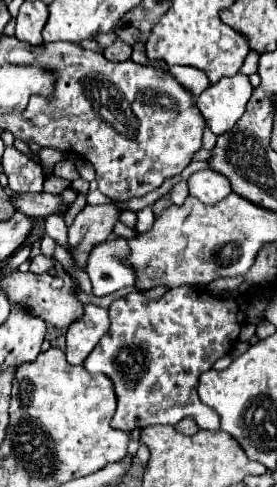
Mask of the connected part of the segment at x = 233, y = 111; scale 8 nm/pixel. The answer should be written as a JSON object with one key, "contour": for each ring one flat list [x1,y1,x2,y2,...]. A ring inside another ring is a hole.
{"contour":[[236,73,232,77,222,77,198,97,198,109,210,129,216,135,222,135,242,117,252,93,254,87,248,75]]}

